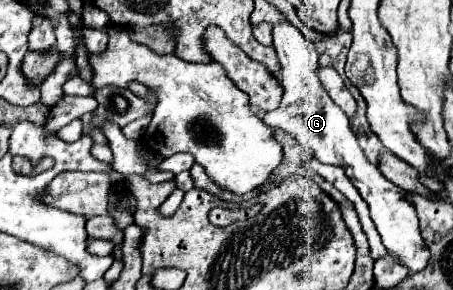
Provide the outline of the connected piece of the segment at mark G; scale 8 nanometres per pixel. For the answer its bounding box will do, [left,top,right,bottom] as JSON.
[264,21,430,273]

